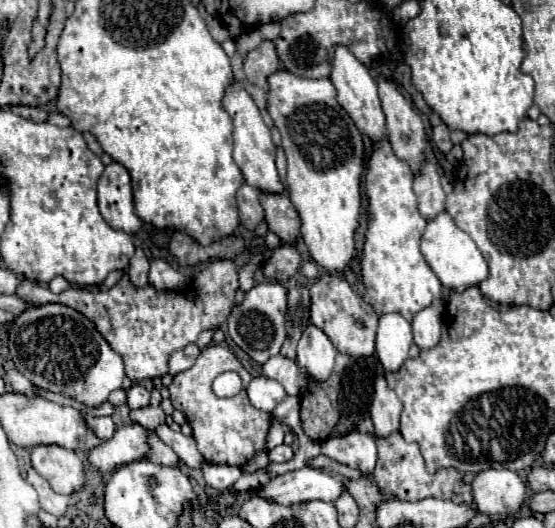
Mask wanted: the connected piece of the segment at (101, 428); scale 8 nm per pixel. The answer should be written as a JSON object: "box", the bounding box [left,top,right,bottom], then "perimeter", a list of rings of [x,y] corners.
{"box":[85,416,115,440],"perimeter":[[[85,416],[87,424],[93,428],[93,432],[101,438],[101,440],[109,440],[109,436],[113,436],[115,432],[115,424],[109,416],[105,418],[93,418],[93,416]]]}

